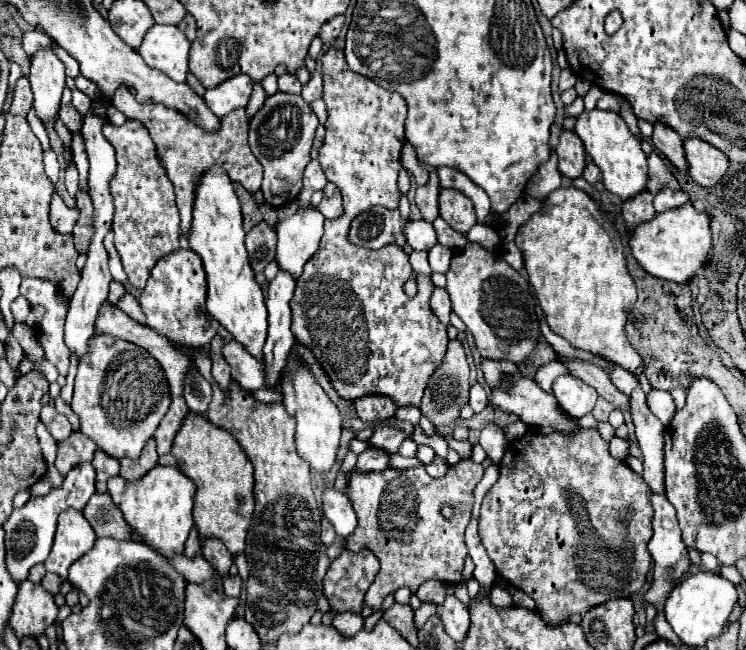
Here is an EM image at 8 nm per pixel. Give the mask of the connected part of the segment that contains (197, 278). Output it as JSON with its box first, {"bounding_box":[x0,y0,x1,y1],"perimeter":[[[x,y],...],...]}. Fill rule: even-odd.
{"bounding_box":[139,249,219,349],"perimeter":[[[179,249],[159,259],[159,263],[153,267],[147,287],[139,297],[139,305],[147,317],[147,325],[155,329],[159,335],[167,337],[177,345],[203,349],[211,343],[219,329],[219,321],[207,315],[205,293],[207,283],[199,255],[195,255],[195,251],[191,249]]]}

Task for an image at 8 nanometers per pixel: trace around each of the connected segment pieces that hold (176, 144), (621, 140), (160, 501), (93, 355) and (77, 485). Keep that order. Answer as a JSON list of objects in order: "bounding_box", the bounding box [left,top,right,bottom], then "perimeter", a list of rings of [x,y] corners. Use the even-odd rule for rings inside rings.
[{"bounding_box":[113,87,263,235],"perimeter":[[[119,87],[115,91],[113,107],[117,107],[121,113],[125,113],[127,119],[137,119],[149,129],[151,139],[157,147],[157,155],[165,163],[167,177],[175,185],[177,207],[181,213],[181,231],[185,235],[189,233],[189,223],[191,223],[195,183],[197,183],[199,175],[205,169],[209,169],[211,165],[221,165],[227,171],[231,181],[239,181],[251,193],[255,193],[261,187],[261,177],[263,177],[261,163],[255,159],[255,155],[251,155],[251,147],[247,147],[249,121],[247,121],[245,109],[231,111],[231,115],[225,115],[221,119],[221,129],[217,133],[207,133],[175,109],[169,109],[161,103],[137,103],[127,87]]]},{"bounding_box":[575,111,647,201],"perimeter":[[[583,111],[577,119],[575,133],[581,137],[587,155],[603,173],[605,189],[619,195],[623,201],[647,191],[647,155],[641,149],[639,137],[631,135],[627,123],[615,111]]]},{"bounding_box":[107,465,195,555],"perimeter":[[[155,465],[143,479],[129,483],[121,475],[109,477],[107,489],[115,501],[115,505],[123,511],[123,517],[139,533],[157,553],[175,555],[183,553],[183,543],[193,527],[193,507],[195,507],[195,485],[189,477],[185,477],[179,467],[163,467]]]},{"bounding_box":[71,335,169,459],"perimeter":[[[111,335],[91,337],[89,353],[79,361],[71,407],[81,421],[81,433],[93,439],[101,451],[115,459],[139,459],[141,449],[153,437],[169,403],[165,373],[149,351]]]},{"bounding_box":[5,463,95,583],"perimeter":[[[79,463],[75,469],[71,469],[63,481],[61,487],[53,487],[49,495],[29,499],[21,509],[13,509],[11,517],[5,521],[5,547],[7,547],[7,569],[13,575],[17,583],[27,579],[27,573],[33,565],[43,563],[49,557],[53,535],[57,527],[57,517],[65,509],[83,509],[91,495],[95,493],[95,469],[91,463]]]}]

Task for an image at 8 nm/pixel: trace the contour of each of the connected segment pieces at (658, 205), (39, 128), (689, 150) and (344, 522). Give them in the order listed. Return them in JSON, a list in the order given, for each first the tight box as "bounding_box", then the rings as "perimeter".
[{"bounding_box":[655,189,689,213],"perimeter":[[[663,189],[655,195],[655,211],[663,213],[663,211],[671,211],[677,209],[681,205],[685,205],[689,201],[689,195],[685,191],[673,191],[673,189]]]},{"bounding_box":[27,109,51,151],"perimeter":[[[33,109],[29,111],[29,115],[27,115],[27,119],[29,119],[29,125],[31,125],[31,129],[33,129],[33,133],[39,137],[39,141],[41,141],[41,147],[43,147],[43,151],[49,151],[51,149],[51,145],[49,145],[49,135],[47,135],[47,129],[45,129],[45,125],[43,125],[43,121],[39,121],[37,117],[35,117],[35,113],[33,113]]]},{"bounding_box":[683,139,729,187],"perimeter":[[[685,139],[683,149],[689,163],[689,177],[695,183],[713,187],[725,175],[729,159],[709,143],[703,143],[703,139]]]},{"bounding_box":[323,489,357,539],"perimeter":[[[325,489],[323,491],[323,515],[335,527],[337,535],[343,539],[357,529],[357,515],[345,493],[339,493],[335,489]]]}]

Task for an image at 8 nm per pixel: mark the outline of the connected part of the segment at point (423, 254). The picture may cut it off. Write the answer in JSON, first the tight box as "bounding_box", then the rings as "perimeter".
{"bounding_box":[411,251,431,275],"perimeter":[[[413,251],[411,253],[411,265],[415,269],[415,273],[423,273],[423,275],[431,275],[431,267],[427,263],[427,251]]]}

